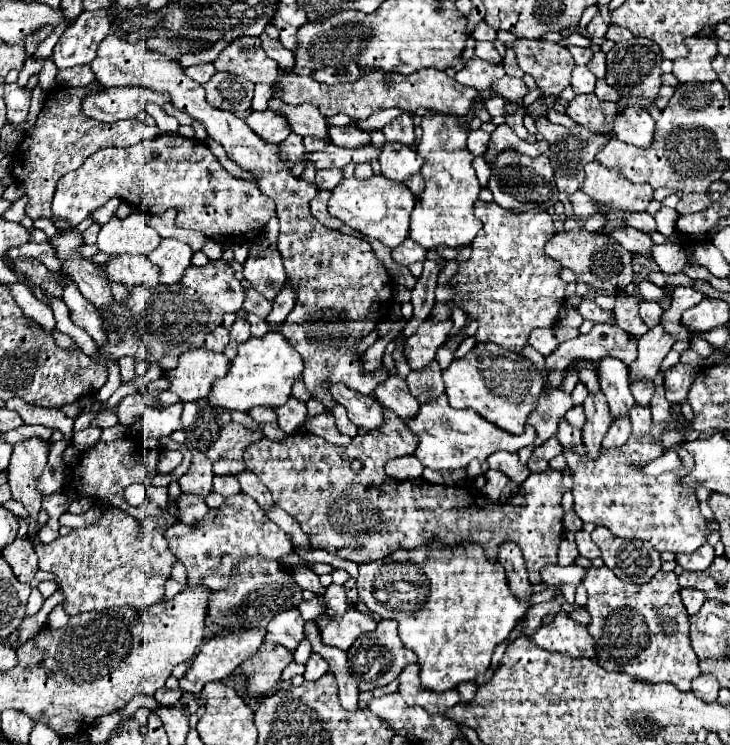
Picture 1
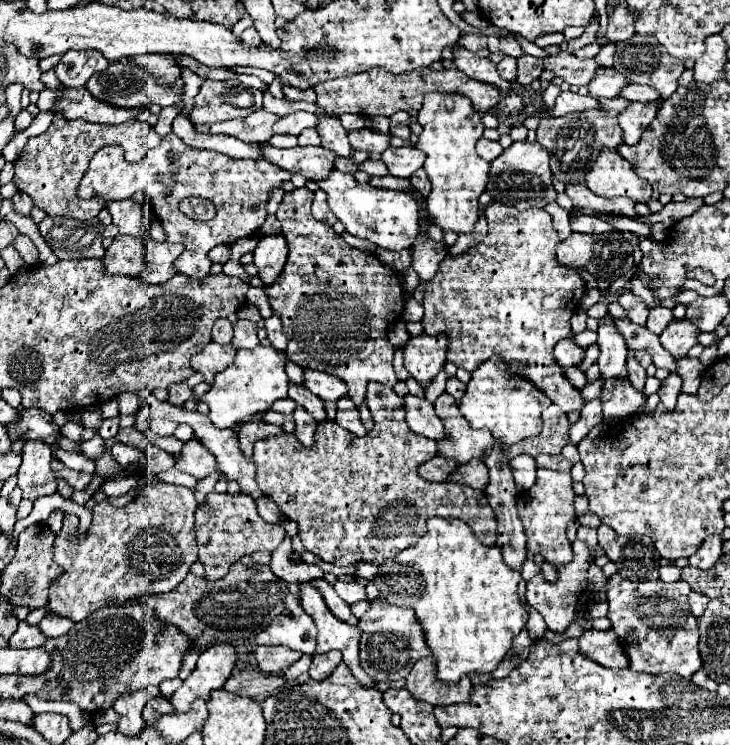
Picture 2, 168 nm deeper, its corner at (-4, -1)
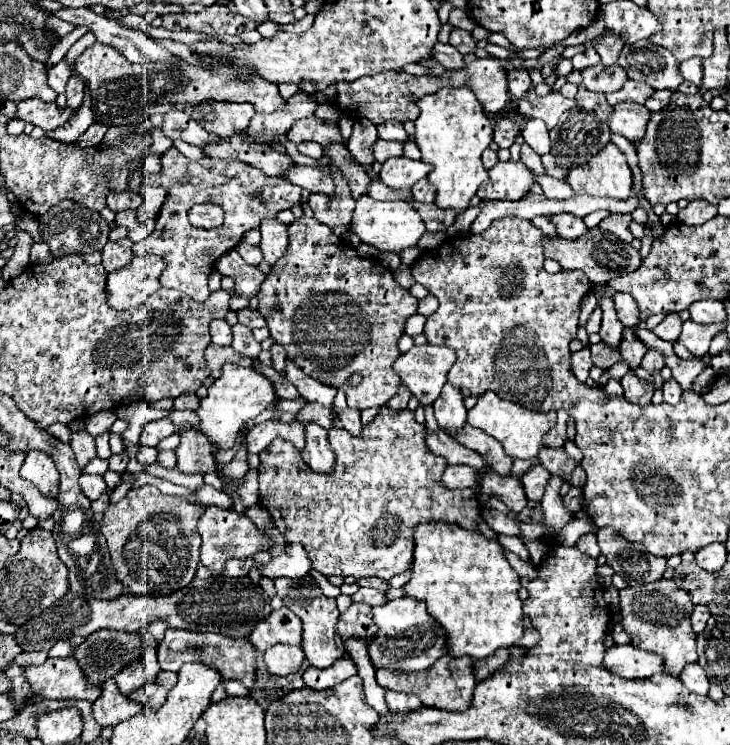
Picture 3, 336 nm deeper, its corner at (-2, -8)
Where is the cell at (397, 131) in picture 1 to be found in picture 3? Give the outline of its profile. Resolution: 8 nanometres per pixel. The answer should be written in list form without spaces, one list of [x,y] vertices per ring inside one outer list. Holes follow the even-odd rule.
[[[395,120],[379,124],[377,130],[379,130],[379,138],[381,140],[397,140],[397,142],[407,142],[409,140],[409,134],[405,132],[403,124],[395,122]]]

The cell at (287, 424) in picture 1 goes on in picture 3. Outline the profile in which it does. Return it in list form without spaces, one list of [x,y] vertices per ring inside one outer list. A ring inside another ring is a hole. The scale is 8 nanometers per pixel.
[[[315,422],[305,424],[305,448],[301,450],[303,460],[317,472],[329,472],[333,468],[335,454],[327,442],[327,430]]]

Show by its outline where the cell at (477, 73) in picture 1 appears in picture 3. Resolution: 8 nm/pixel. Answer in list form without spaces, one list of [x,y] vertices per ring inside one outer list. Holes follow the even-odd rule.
[[[513,68],[507,72],[507,82],[509,82],[509,96],[513,100],[521,98],[527,90],[531,90],[531,78],[527,70],[521,68]]]

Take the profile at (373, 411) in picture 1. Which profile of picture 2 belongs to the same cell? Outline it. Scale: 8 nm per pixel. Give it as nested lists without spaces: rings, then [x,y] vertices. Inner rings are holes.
[[[307,369],[305,375],[303,375],[303,385],[315,393],[317,397],[321,397],[323,401],[339,401],[345,393],[347,393],[347,387],[341,383],[341,379],[337,377],[331,377],[327,373],[321,373],[321,371],[313,371],[313,369]]]

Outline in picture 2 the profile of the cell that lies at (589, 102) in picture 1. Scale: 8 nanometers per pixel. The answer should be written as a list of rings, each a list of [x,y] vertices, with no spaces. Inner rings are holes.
[[[563,91],[557,97],[555,105],[549,109],[549,115],[551,117],[561,117],[561,115],[567,115],[567,113],[585,111],[585,109],[593,109],[593,107],[599,107],[599,101],[595,97],[579,95],[575,91]]]

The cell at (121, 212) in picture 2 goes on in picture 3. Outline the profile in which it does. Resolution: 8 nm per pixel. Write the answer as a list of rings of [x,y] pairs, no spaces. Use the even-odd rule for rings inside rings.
[[[129,190],[125,192],[111,192],[107,196],[107,208],[113,212],[123,212],[123,210],[139,210],[143,204],[143,198],[139,194],[133,194]]]

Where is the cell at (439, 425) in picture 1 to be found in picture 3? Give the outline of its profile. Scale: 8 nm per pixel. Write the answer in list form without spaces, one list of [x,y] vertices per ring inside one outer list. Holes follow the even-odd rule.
[[[445,384],[439,398],[433,402],[433,410],[439,428],[449,432],[451,436],[455,436],[465,426],[467,408],[463,406],[463,396],[459,388]]]

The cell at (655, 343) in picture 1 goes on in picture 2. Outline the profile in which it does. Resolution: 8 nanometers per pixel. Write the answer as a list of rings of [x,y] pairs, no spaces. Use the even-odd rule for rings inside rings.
[[[681,319],[681,321],[673,321],[661,333],[661,345],[675,357],[683,357],[691,347],[699,343],[697,337],[699,337],[699,329],[689,319]]]

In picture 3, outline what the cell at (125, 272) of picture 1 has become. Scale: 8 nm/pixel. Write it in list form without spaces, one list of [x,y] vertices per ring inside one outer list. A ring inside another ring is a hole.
[[[123,238],[117,242],[107,242],[101,254],[103,254],[103,268],[107,272],[115,272],[115,270],[127,266],[127,262],[131,262],[133,242],[129,238]]]

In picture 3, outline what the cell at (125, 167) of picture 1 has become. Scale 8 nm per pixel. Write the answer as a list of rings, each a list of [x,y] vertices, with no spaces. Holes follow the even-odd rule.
[[[175,146],[161,154],[161,172],[149,174],[145,180],[151,180],[151,186],[165,188],[169,194],[159,210],[155,230],[143,242],[135,244],[135,254],[145,256],[149,252],[163,256],[167,260],[167,268],[159,278],[161,286],[181,290],[199,302],[207,300],[211,294],[207,276],[211,274],[211,266],[217,258],[233,250],[245,232],[259,228],[263,218],[275,218],[279,210],[287,210],[301,200],[301,188],[293,186],[285,178],[267,176],[259,168],[247,166],[239,160],[203,158],[199,162],[189,162]],[[201,202],[215,202],[223,208],[225,220],[219,228],[201,230],[189,224],[189,208]]]

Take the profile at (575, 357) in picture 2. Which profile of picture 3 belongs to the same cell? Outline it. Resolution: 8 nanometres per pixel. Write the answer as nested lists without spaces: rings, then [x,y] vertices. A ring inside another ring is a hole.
[[[581,348],[579,352],[571,354],[571,370],[573,370],[575,378],[579,378],[579,382],[585,382],[589,378],[591,366],[593,366],[593,362],[589,356],[589,348]]]

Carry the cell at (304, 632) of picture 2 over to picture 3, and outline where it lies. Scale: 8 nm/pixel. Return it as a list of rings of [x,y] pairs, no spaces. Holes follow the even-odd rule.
[[[283,606],[279,610],[273,610],[267,620],[259,622],[255,630],[249,636],[255,650],[265,652],[267,648],[275,644],[287,644],[287,646],[301,646],[303,644],[303,626],[295,614]]]

